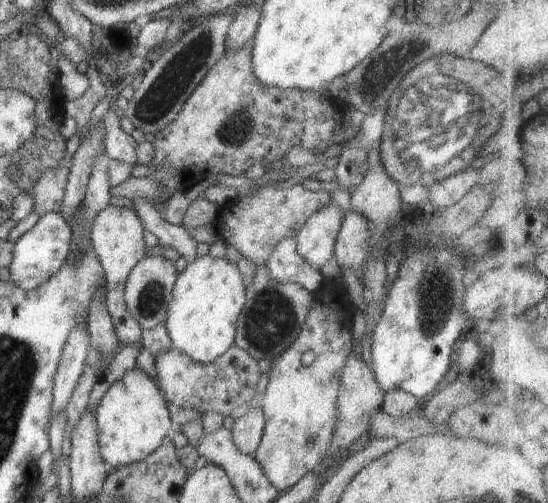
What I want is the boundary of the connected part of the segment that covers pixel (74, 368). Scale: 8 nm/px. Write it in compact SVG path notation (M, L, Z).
M78 322L77 326L72 329L72 332L68 335L66 344L64 345L61 361L56 369L56 374L54 377L54 388L52 391L53 399L51 402L51 407L49 410L50 423L55 415L65 412L68 401L70 400L72 391L82 374L83 368L86 366L86 354L87 350L90 348L89 344L89 334L87 331L86 322Z

